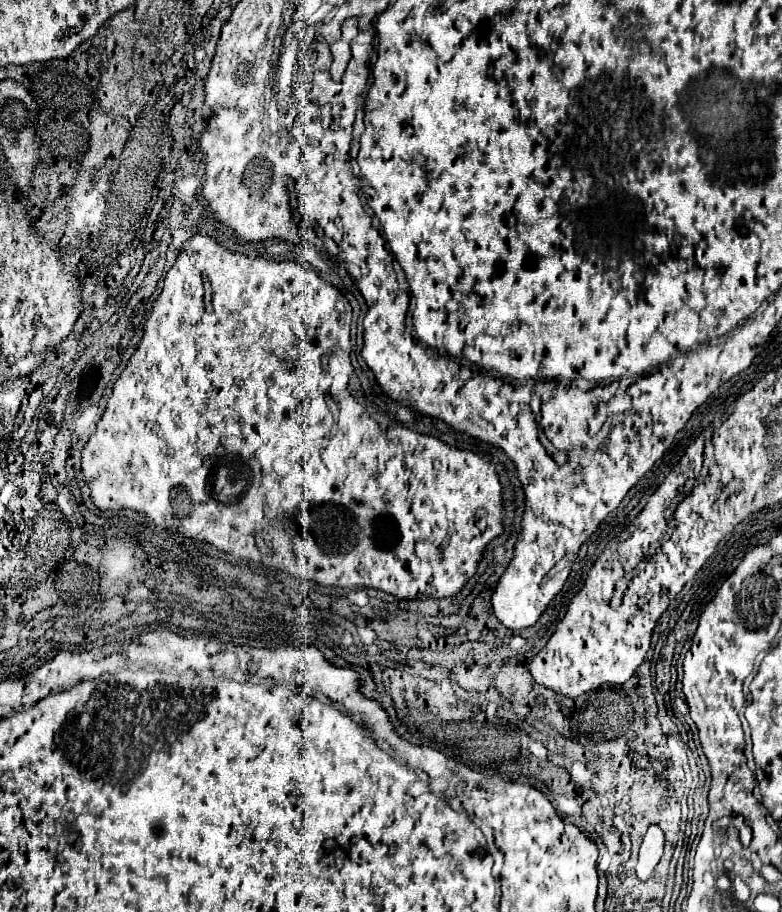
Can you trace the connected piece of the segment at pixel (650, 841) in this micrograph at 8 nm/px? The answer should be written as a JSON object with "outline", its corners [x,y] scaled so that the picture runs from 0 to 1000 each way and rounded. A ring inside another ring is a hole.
{"outline":[[[831,906],[824,921],[821,921],[818,936],[816,936],[816,947],[813,947],[813,961],[821,967],[826,967],[834,961],[834,956],[836,956],[836,952],[839,952],[844,939],[847,939],[847,930],[849,930],[847,910],[841,906]]]}

